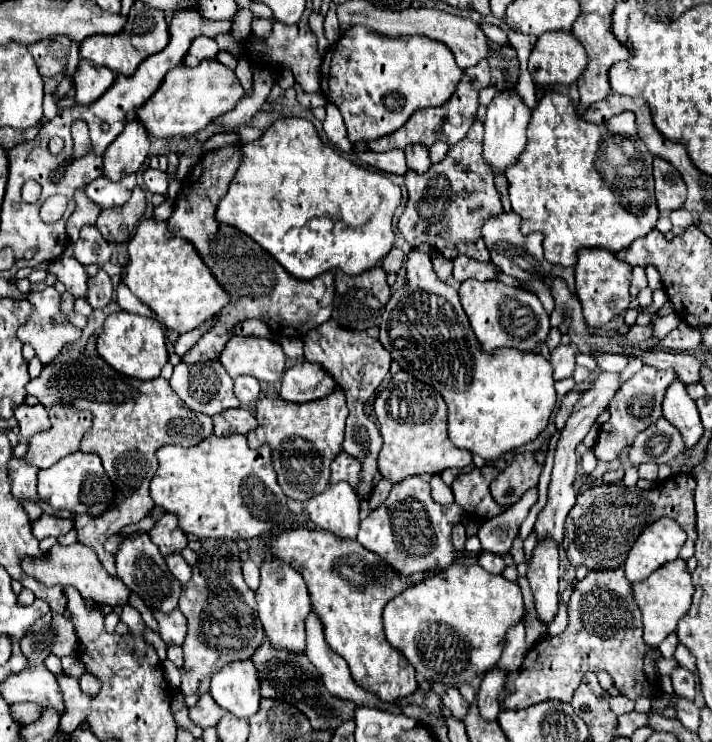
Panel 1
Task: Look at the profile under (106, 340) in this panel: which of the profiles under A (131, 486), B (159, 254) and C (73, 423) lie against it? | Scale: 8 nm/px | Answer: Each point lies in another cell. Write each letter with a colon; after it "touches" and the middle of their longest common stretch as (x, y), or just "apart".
A: touches (125, 374)
B: touches (160, 322)
C: apart

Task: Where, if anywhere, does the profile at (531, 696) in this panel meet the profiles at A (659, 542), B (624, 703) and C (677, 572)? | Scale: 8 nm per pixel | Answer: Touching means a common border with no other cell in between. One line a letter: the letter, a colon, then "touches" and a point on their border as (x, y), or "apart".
A: touches (625, 576)
B: touches (627, 697)
C: touches (641, 619)

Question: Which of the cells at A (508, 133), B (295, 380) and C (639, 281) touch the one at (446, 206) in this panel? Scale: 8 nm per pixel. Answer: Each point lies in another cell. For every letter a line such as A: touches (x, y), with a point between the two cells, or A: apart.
A: touches (482, 151)
B: apart
C: apart

